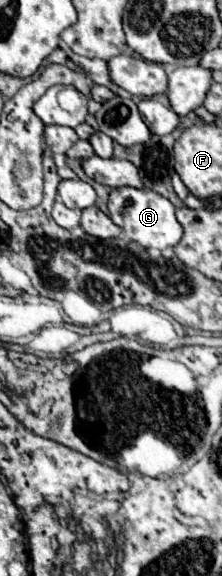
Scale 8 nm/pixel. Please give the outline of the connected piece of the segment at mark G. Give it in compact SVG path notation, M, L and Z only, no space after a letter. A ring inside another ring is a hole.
M116 187L108 197L108 215L124 231L128 241L136 241L142 247L166 249L174 247L182 239L182 225L174 217L174 205L150 189Z

